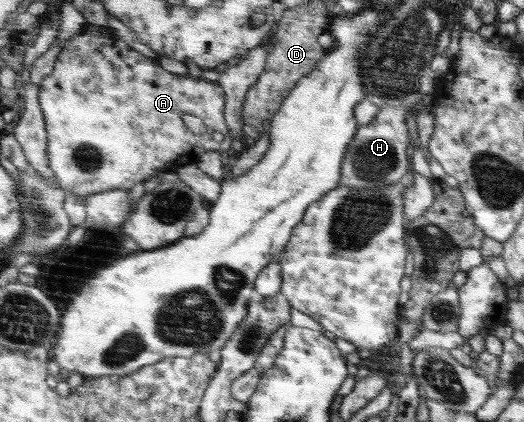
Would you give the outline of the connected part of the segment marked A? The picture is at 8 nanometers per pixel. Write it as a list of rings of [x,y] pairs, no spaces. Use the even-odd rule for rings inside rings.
[[[88,26],[70,38],[58,53],[53,70],[40,82],[38,97],[46,125],[48,165],[60,188],[84,199],[110,189],[129,190],[160,171],[176,171],[176,167],[196,163],[203,153],[226,151],[232,147],[225,121],[226,101],[220,84],[164,70],[159,60],[138,53],[108,27]],[[186,113],[200,117],[206,131],[200,135],[189,131],[182,121],[182,115]]]

